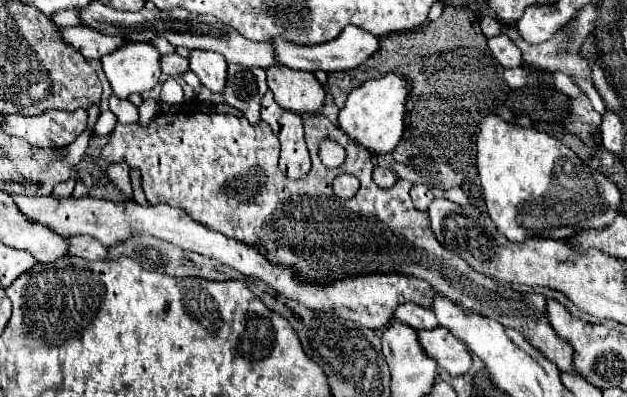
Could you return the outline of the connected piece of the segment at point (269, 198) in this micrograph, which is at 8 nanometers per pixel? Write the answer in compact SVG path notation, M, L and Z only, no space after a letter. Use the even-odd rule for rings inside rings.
M180 112L180 114L158 114L154 118L154 122L148 126L148 128L142 128L138 124L116 124L114 132L110 134L110 140L108 144L104 146L102 150L102 158L108 160L108 162L128 162L130 168L138 168L142 172L142 188L144 188L144 194L146 194L146 200L148 204L168 204L168 206L178 206L178 208L184 208L194 220L200 220L202 224L206 224L208 228L212 230L218 230L230 238L236 238L236 240L242 240L246 244L252 244L256 246L268 260L272 262L280 262L280 264L288 264L292 266L298 276L302 278L308 278L308 280L314 280L314 282L328 282L328 280L336 280L336 278L346 278L346 276L358 276L358 274L390 274L390 272L396 272L396 274L408 274L408 276L416 276L416 278L422 278L422 280L428 280L436 290L440 290L446 298L454 300L456 304L460 304L464 310L474 310L474 312L480 312L508 328L514 328L518 330L534 348L538 348L546 358L550 358L552 362L558 364L558 368L562 372L572 372L572 376L580 376L576 370L572 370L572 346L566 342L566 340L560 340L560 336L556 336L556 332L552 332L552 326L548 324L548 314L544 312L546 308L546 296L544 294L538 294L538 292L516 292L512 288L502 288L502 284L498 284L496 280L488 278L488 276L480 276L480 272L476 272L472 266L468 266L460 256L448 252L434 236L432 228L430 228L430 218L428 218L428 212L420 212L414 208L412 200L410 200L410 188L412 184L408 180L398 180L392 188L378 188L374 182L372 182L372 162L370 162L370 152L366 148L360 148L356 144L356 140L348 140L348 136L344 136L344 132L340 132L340 128L336 128L324 114L306 114L304 116L304 140L308 144L308 152L310 152L310 158L312 158L312 170L306 178L302 180L296 180L292 182L290 178L286 178L280 170L278 170L278 154L280 154L280 142L278 142L278 136L272 132L272 128L268 128L268 124L264 122L258 122L258 124L248 124L248 120L244 116L234 116L234 114L214 114L214 112ZM324 138L330 138L338 144L342 144L346 148L346 162L340 166L340 168L334 168L334 170L326 170L318 158L318 142L324 140ZM342 172L348 172L348 174L354 174L358 180L360 180L360 190L358 194L352 198L352 200L342 200L338 198L334 192L332 192L332 180L342 174Z

